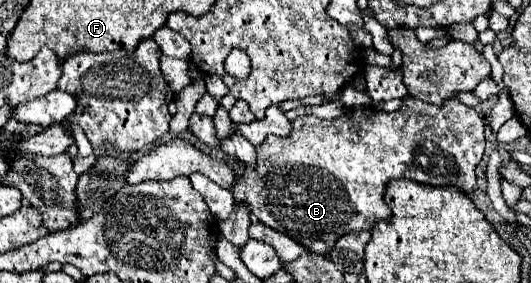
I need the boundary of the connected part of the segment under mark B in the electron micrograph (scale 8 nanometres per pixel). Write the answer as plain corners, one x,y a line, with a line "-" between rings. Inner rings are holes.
404,98
404,104
396,112
384,112
384,110
374,110
372,106
364,106
364,108
358,108
358,110
348,110
346,114
342,114
340,118
334,118
334,120
322,120
322,118
316,118
316,116
310,116
310,114
308,116
298,116
292,122
290,136
286,136
286,138
268,136
264,140
264,144
258,146
258,162
256,162
256,166
244,170
242,178
232,188
232,194
234,194
236,202
240,202
240,200
248,202
250,212
256,214
262,224
266,224
266,226
270,226
270,228
274,228
274,230
278,230
282,234
288,234
290,238
294,238
296,242
300,242
302,246
306,246
314,254
326,254
326,252
332,250
334,242
340,236
344,236
344,234
348,234
352,230
370,230
374,226
374,222
392,216
390,208
384,202
384,190
386,190
390,180
406,178
406,180
414,180
414,182
428,184
428,186
456,186
462,194
472,194
476,190
476,172
474,172
474,168
482,160
482,154
484,154
484,122
474,112
474,108
464,106
458,98
450,98
450,102
444,102
442,106
430,106
428,102
422,102
422,100
416,100
416,98

